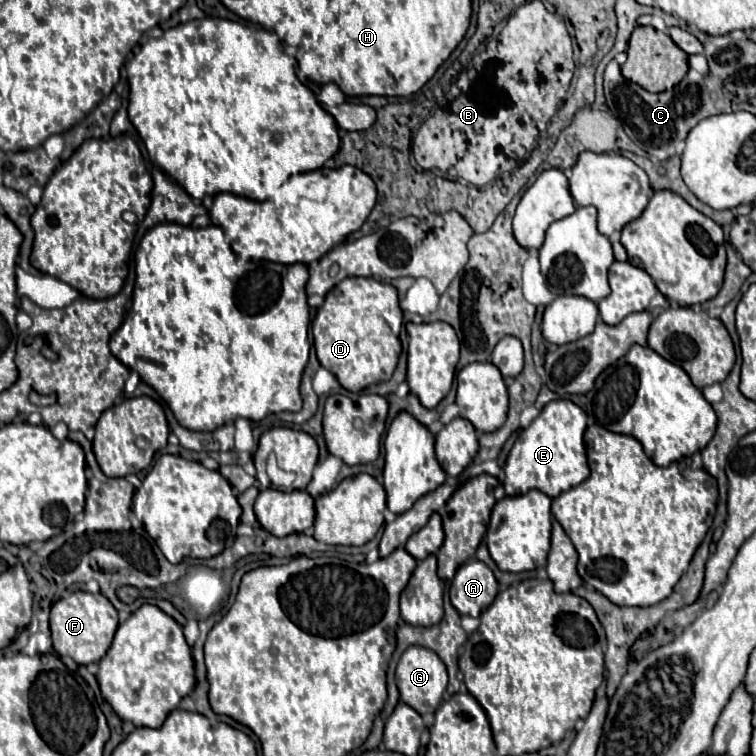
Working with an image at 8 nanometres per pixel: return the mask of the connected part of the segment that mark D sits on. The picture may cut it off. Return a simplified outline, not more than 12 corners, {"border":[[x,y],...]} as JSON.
{"border":[[347,277],[311,331],[347,391],[389,381],[401,355],[395,287]]}

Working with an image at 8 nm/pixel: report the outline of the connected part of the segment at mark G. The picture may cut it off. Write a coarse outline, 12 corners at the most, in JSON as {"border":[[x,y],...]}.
{"border":[[409,647],[397,665],[401,699],[433,713],[447,689],[443,661]]}

